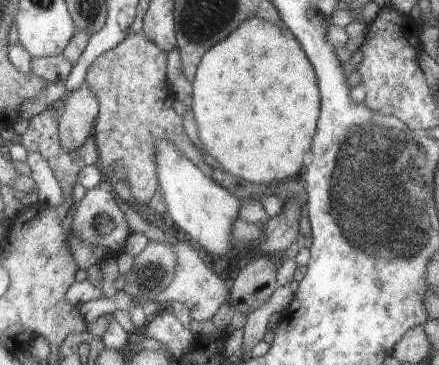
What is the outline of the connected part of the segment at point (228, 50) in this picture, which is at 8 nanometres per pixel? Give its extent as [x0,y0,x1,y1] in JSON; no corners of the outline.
[190,18,320,185]

